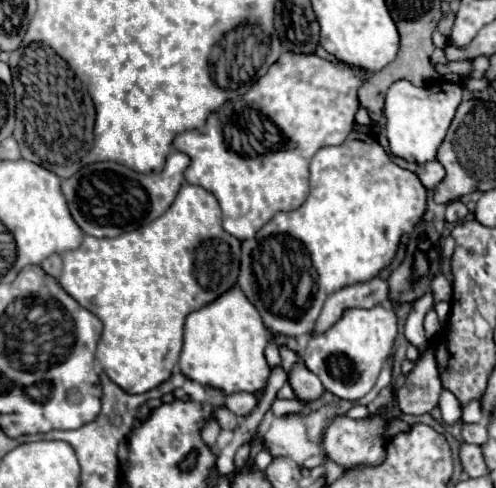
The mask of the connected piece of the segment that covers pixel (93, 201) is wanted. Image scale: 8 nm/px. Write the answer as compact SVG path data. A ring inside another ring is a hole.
M172 151L166 157L166 165L158 173L136 173L118 163L92 163L62 181L62 193L68 201L68 209L76 225L94 237L118 237L126 231L134 231L160 217L174 201L182 181L184 169L190 157Z

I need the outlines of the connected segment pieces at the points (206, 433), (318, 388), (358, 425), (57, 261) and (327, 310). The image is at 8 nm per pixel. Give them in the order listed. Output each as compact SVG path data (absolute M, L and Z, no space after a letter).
M210 419L210 421L208 421L208 423L206 424L206 427L202 429L202 440L209 447L213 447L220 432L221 427L219 426L219 424L214 419Z
M298 363L298 365L292 369L288 381L290 381L290 385L292 385L294 393L296 393L296 399L304 401L306 405L314 403L314 401L320 399L320 395L324 393L324 387L322 387L320 379L318 379L316 375L312 375L312 373L304 367L304 363Z
M346 415L336 417L322 437L326 455L328 455L328 459L340 463L344 469L352 469L362 463L376 465L384 459L384 437L382 437L384 429L386 429L386 419L382 415L368 415L362 421L354 421Z
M52 255L52 257L46 259L40 267L42 267L42 271L46 271L46 275L58 279L60 273L62 273L62 257L60 257L60 255Z
M374 277L366 283L356 283L350 287L342 287L340 291L332 293L326 303L324 309L316 321L316 333L326 331L330 325L334 325L340 315L344 313L344 309L350 307L376 307L382 305L388 299L386 295L386 281L380 277Z

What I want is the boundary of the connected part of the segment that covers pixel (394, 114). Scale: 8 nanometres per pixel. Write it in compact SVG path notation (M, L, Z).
M442 77L434 79L434 83L426 87L416 87L410 81L394 83L386 93L386 105L384 105L386 137L392 155L398 155L414 163L432 161L454 119L460 101L462 101L462 85Z

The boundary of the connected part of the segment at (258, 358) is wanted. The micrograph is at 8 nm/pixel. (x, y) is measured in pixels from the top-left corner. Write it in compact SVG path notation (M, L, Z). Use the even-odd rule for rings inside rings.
M232 287L226 295L214 299L214 303L208 303L186 317L180 369L188 379L200 385L212 385L226 395L236 391L254 393L266 387L270 377L270 367L264 359L266 343L268 331L262 325L256 307L242 295L242 289Z

